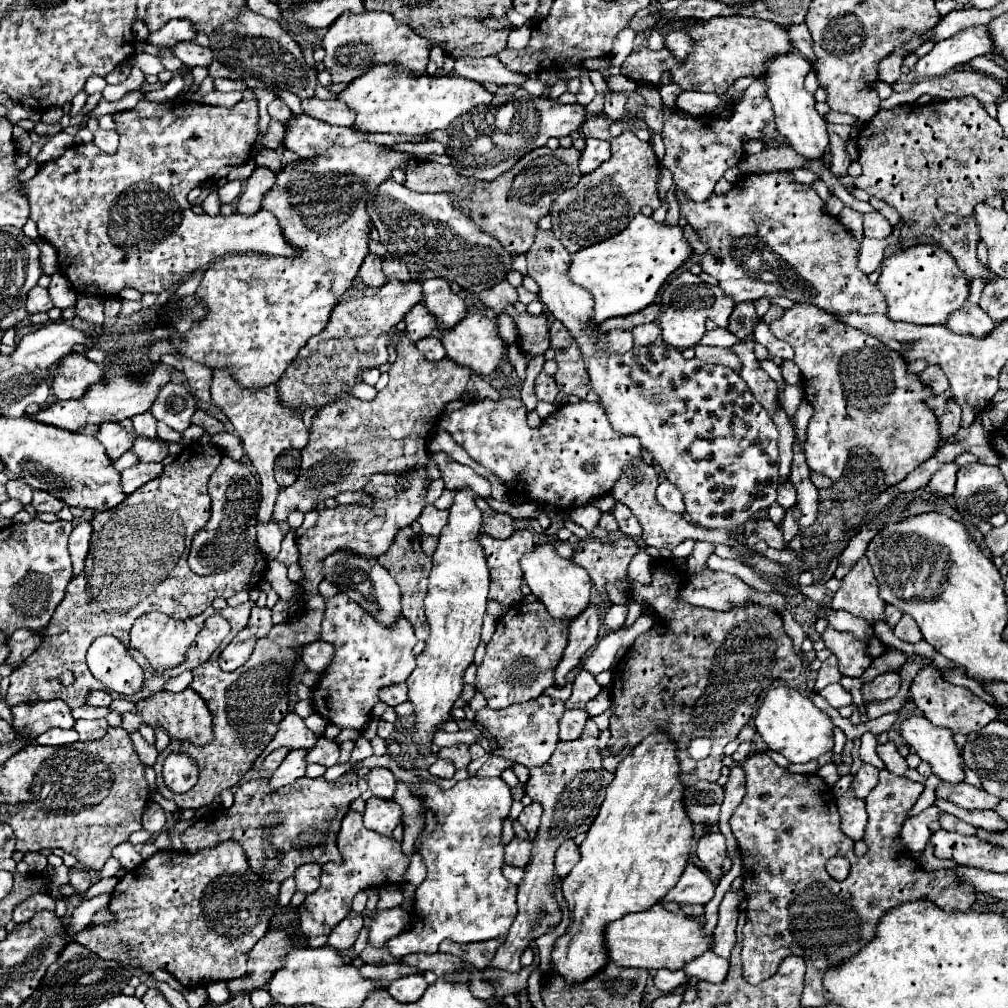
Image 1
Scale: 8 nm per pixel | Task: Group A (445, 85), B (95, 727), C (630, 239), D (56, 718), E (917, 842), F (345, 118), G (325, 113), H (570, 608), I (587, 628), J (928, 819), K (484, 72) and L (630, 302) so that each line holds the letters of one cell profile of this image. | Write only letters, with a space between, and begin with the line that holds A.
A
B
C L
D
E J
F G
H
I
K

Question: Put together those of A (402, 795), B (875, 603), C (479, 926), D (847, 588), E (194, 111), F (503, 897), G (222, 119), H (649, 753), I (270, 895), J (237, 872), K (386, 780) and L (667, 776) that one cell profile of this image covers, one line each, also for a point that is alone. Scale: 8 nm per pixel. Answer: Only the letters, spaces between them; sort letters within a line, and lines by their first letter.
A
B D
C F
E G
H L
I J
K

